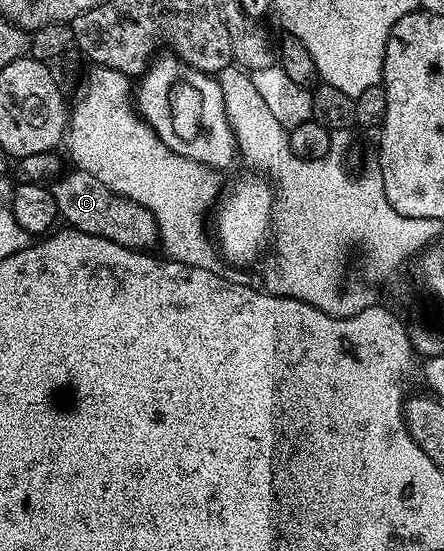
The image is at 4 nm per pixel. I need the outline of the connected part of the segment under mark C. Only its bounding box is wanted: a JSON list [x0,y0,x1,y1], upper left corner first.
[51,169,160,252]

